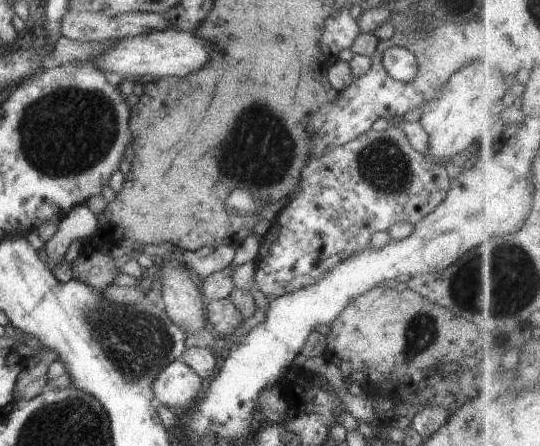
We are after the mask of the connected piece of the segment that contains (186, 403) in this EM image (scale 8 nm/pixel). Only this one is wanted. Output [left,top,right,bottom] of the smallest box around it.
[151,359,205,414]

